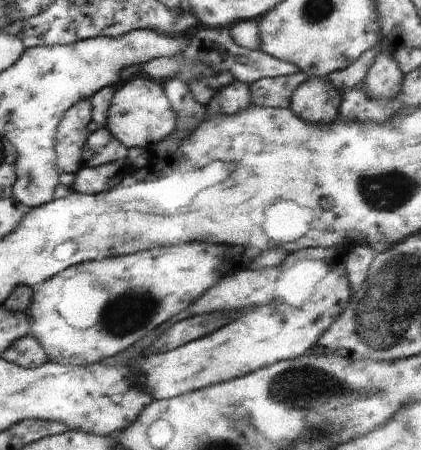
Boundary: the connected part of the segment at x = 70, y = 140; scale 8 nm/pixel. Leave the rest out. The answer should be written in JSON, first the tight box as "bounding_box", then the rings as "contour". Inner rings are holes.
{"bounding_box":[56,99,92,174],"contour":[[[86,99],[72,105],[60,121],[56,133],[56,163],[60,174],[76,174],[81,167],[82,147],[88,138],[92,104]]]}

